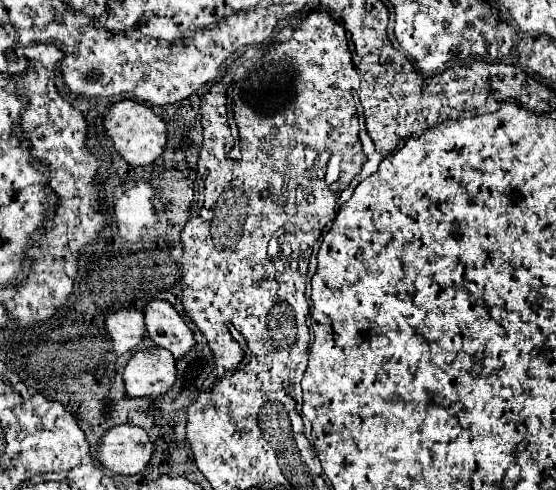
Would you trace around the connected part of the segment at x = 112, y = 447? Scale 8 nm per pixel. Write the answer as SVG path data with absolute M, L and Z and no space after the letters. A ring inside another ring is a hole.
M113 426L99 438L97 460L113 474L137 474L145 470L151 454L153 444L139 426Z

